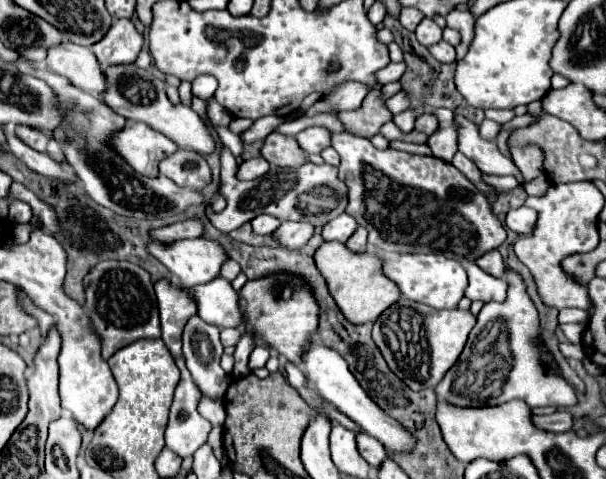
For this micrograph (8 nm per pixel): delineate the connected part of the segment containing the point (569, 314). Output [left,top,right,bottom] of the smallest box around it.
[559,308,587,324]

